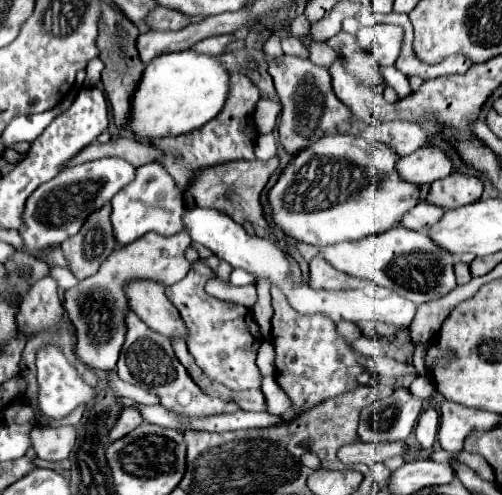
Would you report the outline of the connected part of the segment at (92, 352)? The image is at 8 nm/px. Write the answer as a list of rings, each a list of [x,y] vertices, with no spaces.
[[[180,231],[176,237],[160,237],[156,233],[148,233],[128,247],[114,249],[108,261],[104,261],[96,275],[82,279],[76,287],[64,293],[64,311],[74,327],[76,335],[76,355],[82,363],[92,369],[114,369],[118,361],[118,353],[126,335],[126,315],[130,311],[128,299],[124,295],[124,287],[134,279],[150,279],[156,283],[172,285],[186,277],[190,269],[190,261],[184,257],[184,251],[190,247],[190,235]]]

